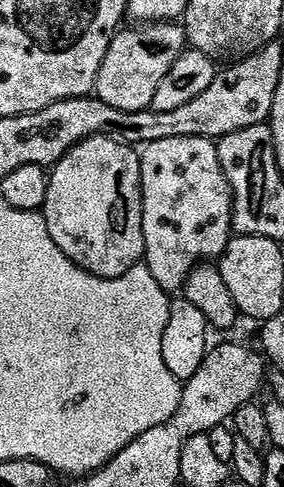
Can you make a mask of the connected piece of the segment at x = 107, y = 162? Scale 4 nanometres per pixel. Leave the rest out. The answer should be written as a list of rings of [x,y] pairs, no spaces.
[[[95,136],[71,148],[70,151],[68,151],[68,155],[63,156],[63,158],[58,161],[47,177],[48,193],[45,196],[42,215],[46,226],[50,230],[50,238],[54,238],[54,242],[58,242],[58,250],[62,250],[62,254],[66,254],[66,258],[70,258],[79,268],[86,270],[90,274],[101,276],[102,278],[118,278],[145,259],[144,195],[142,194],[142,186],[140,185],[140,158],[141,153],[137,151],[133,145],[124,144],[120,140],[112,140],[109,136]]]

